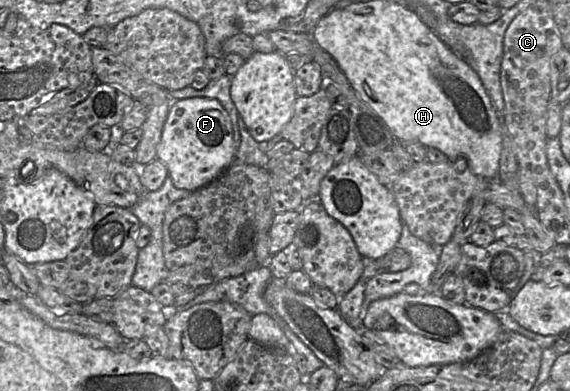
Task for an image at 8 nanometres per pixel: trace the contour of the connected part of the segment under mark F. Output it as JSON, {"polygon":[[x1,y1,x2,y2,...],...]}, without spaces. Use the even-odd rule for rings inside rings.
{"polygon":[[196,97,173,101,156,157,165,164,176,188,196,191,210,184,235,161,229,114,216,99]]}

